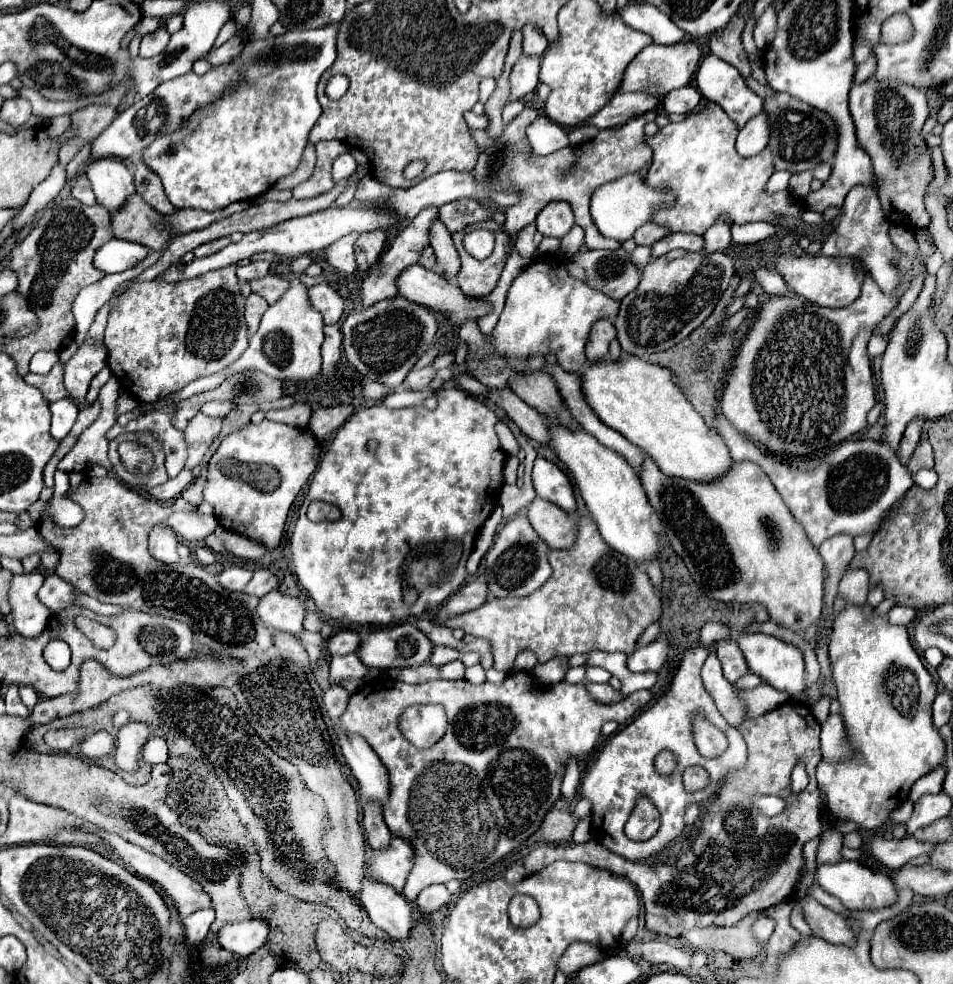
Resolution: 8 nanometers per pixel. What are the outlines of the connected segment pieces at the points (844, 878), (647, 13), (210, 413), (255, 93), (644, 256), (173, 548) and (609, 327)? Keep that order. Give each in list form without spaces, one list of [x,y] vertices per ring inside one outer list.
[[[841,861],[835,865],[821,865],[815,873],[819,885],[841,899],[841,903],[847,909],[867,909],[867,911],[879,911],[883,907],[891,907],[897,901],[897,889],[893,885],[893,879],[889,875],[883,875],[881,871],[873,871],[865,865],[859,865],[859,861]]]
[[[629,1],[619,11],[619,15],[629,27],[651,35],[653,41],[659,45],[677,45],[685,39],[685,31],[681,31],[667,15],[663,15],[661,11],[657,11],[657,7],[649,3]]]
[[[205,403],[205,407],[201,407],[201,411],[207,417],[215,417],[215,419],[223,419],[235,405],[233,403]]]
[[[335,23],[321,29],[287,31],[277,37],[251,39],[241,51],[241,71],[235,87],[207,107],[197,109],[187,117],[183,127],[171,135],[161,135],[141,153],[143,163],[161,177],[169,201],[179,209],[193,207],[217,211],[235,201],[251,201],[253,197],[267,193],[275,181],[295,171],[307,145],[309,131],[321,115],[315,91],[321,75],[335,61],[335,41]]]
[[[635,247],[635,251],[631,253],[631,261],[635,261],[635,265],[639,269],[645,267],[649,259],[651,259],[651,249],[649,247]]]
[[[153,527],[149,533],[149,553],[153,559],[171,565],[179,561],[177,555],[177,537],[173,535],[173,531],[165,531],[165,527]]]
[[[601,321],[593,325],[587,341],[587,361],[597,363],[609,357],[609,343],[615,339],[615,327],[611,321]]]

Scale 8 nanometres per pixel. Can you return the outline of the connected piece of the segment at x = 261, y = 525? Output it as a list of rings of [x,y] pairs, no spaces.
[[[263,419],[259,425],[249,423],[227,435],[209,459],[203,499],[213,505],[215,519],[223,529],[237,531],[275,549],[281,541],[291,503],[315,471],[319,453],[319,443],[309,429],[269,419]]]

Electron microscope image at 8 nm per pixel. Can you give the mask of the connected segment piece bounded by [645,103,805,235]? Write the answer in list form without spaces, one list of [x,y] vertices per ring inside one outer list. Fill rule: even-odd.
[[[707,103],[703,109],[689,113],[687,119],[669,123],[655,135],[645,137],[645,145],[653,149],[653,165],[645,177],[647,185],[675,193],[675,203],[669,209],[657,209],[651,215],[653,223],[667,231],[695,235],[703,235],[719,219],[729,219],[731,223],[773,223],[781,219],[779,225],[785,229],[795,229],[803,223],[803,207],[799,207],[805,205],[803,201],[791,197],[789,191],[765,191],[765,183],[775,171],[771,149],[767,147],[763,153],[747,159],[739,157],[735,151],[737,133],[739,129],[727,113],[717,103]]]

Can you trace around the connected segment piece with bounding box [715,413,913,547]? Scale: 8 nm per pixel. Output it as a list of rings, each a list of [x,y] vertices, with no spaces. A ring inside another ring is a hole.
[[[715,415],[715,427],[725,439],[735,461],[753,461],[769,475],[785,505],[803,525],[815,547],[819,547],[827,537],[839,533],[851,537],[877,533],[913,485],[909,469],[899,461],[897,453],[879,439],[845,439],[831,453],[813,459],[777,459],[747,435],[741,435],[725,415]]]

